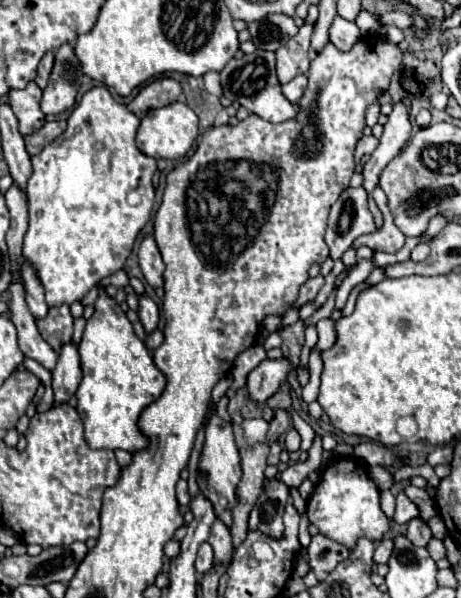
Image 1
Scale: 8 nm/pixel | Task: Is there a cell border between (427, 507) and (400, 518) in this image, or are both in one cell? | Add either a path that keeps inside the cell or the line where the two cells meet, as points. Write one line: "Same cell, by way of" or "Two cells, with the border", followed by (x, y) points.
Two cells, with the border (403, 492), (405, 492), (405, 494), (417, 505), (417, 508), (419, 509), (419, 517)

